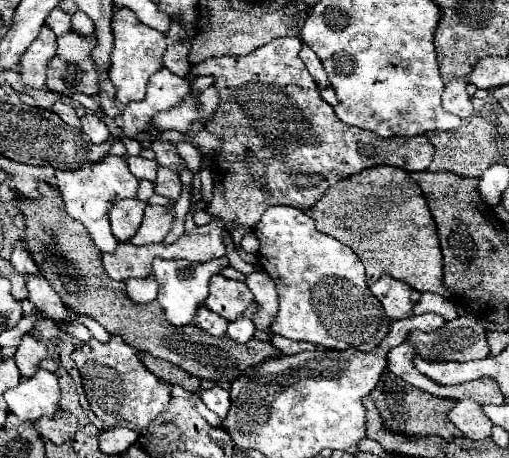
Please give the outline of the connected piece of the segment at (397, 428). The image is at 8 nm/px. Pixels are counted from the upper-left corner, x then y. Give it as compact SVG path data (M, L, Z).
M384 372L376 384L376 388L372 390L372 398L376 402L378 412L382 414L386 426L394 432L402 432L402 434L412 434L412 436L432 436L438 434L444 440L454 440L458 436L462 436L462 432L450 422L448 412L454 408L452 400L440 400L436 396L430 396L428 392L404 382L402 378L394 376L392 372Z

